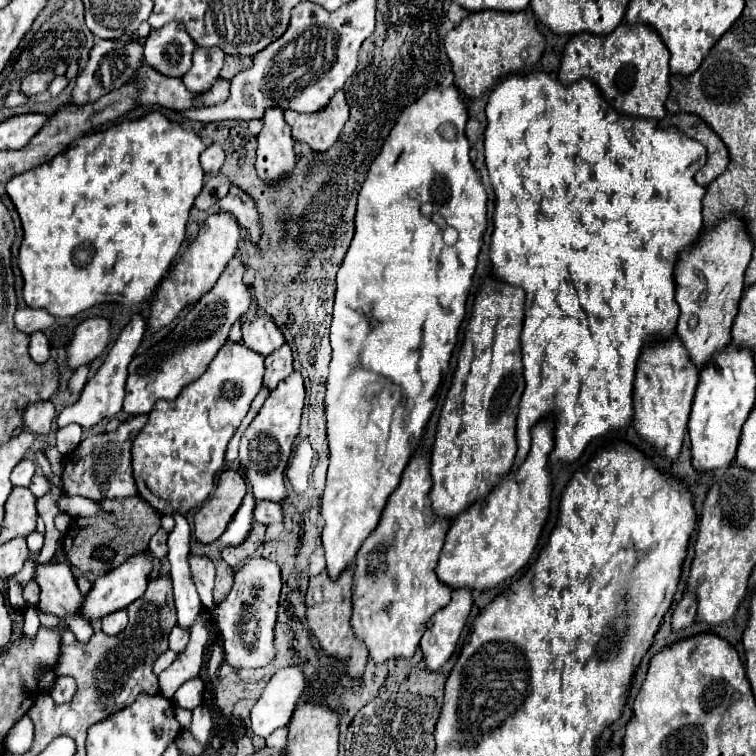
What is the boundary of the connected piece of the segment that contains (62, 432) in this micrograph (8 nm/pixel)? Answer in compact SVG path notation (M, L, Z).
M77 424L65 426L65 428L57 428L55 436L57 436L57 448L65 456L65 454L73 452L79 446L79 442L81 442L81 428Z

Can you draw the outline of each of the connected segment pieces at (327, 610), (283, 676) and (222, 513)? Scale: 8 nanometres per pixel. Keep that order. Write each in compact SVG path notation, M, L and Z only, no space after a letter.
M353 564L347 566L337 580L329 578L327 570L323 570L319 576L309 576L309 588L305 594L307 604L307 622L309 628L315 632L321 648L327 654L339 656L347 664L347 672L353 678L359 678L365 662L367 662L367 650L365 644L357 638L357 634L351 628L351 580L353 580Z
M289 666L275 672L251 710L253 732L261 738L267 738L277 728L285 728L291 720L303 686L305 674L299 666Z
M225 470L219 476L213 496L195 514L195 538L203 544L215 542L235 516L245 492L243 478L233 470Z

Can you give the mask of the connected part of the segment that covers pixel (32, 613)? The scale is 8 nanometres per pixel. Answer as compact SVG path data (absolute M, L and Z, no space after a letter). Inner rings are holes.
M27 608L27 610L25 610L25 626L23 626L25 638L33 640L33 638L37 636L37 630L39 630L39 616L37 616L37 610L35 610L35 608Z

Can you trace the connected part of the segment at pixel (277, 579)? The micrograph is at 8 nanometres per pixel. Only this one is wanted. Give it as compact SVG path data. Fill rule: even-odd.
M249 558L237 572L235 584L225 602L213 610L223 634L225 660L233 668L261 668L275 658L275 622L279 608L281 576L279 566L267 558Z

